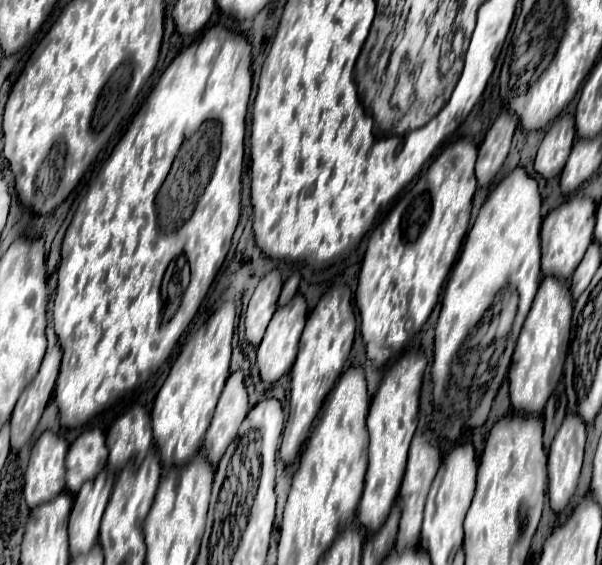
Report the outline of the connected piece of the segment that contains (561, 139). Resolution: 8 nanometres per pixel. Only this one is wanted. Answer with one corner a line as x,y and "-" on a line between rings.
561,115
545,131
545,139
537,151
535,171
545,179
561,175
565,161
569,159
571,147
575,143
575,121
571,115

